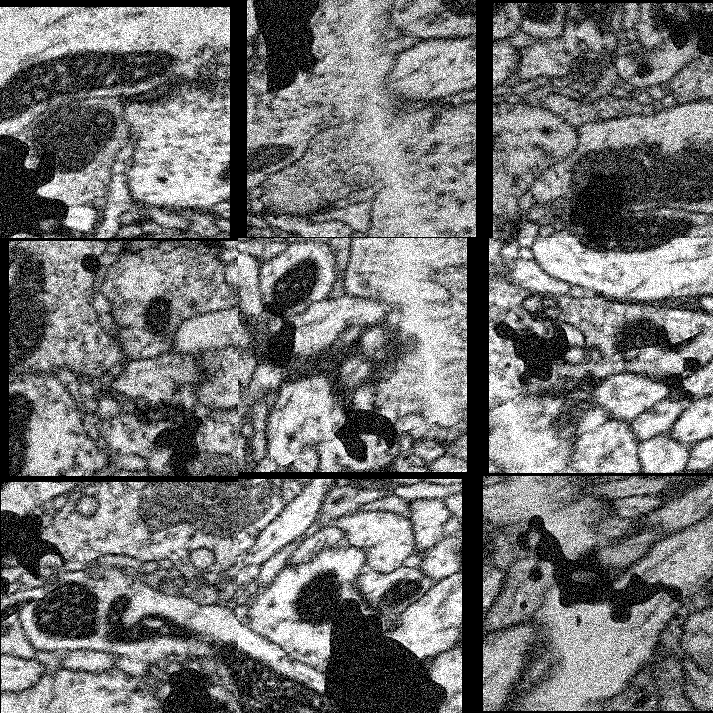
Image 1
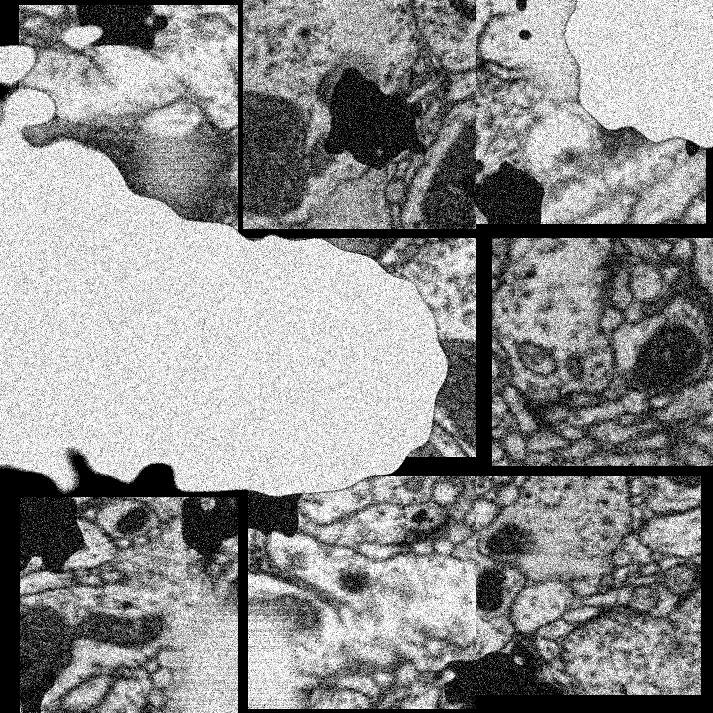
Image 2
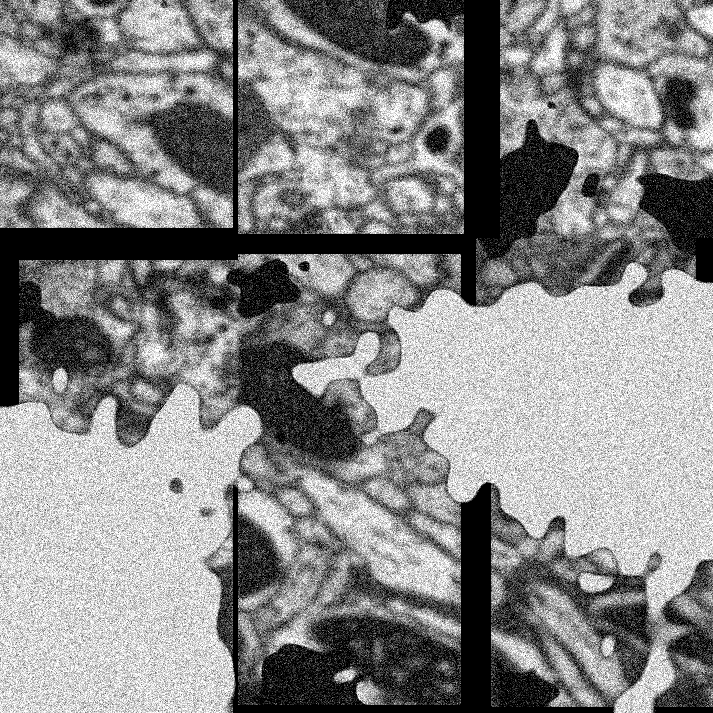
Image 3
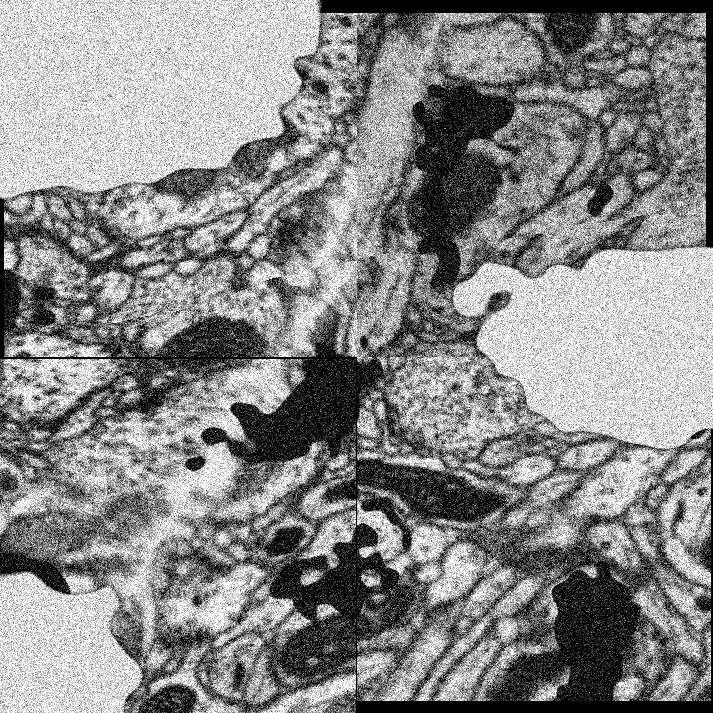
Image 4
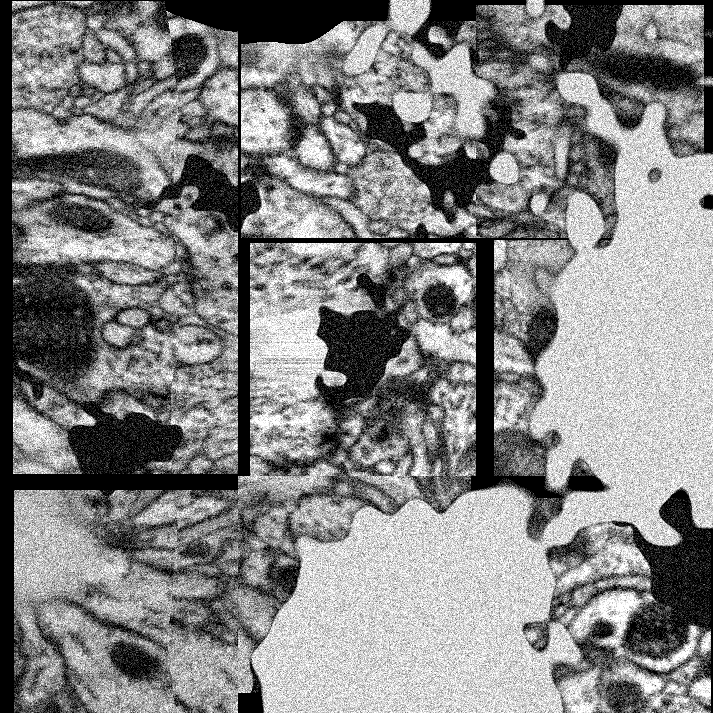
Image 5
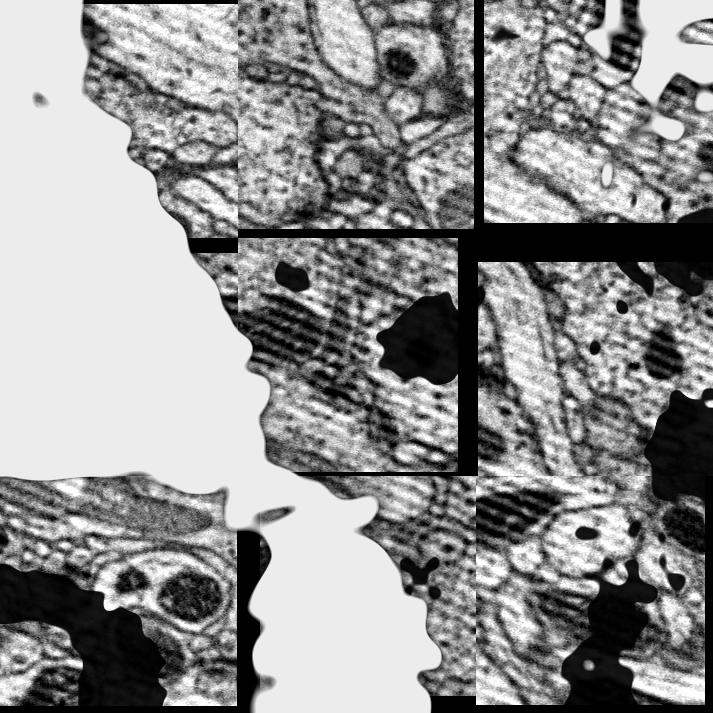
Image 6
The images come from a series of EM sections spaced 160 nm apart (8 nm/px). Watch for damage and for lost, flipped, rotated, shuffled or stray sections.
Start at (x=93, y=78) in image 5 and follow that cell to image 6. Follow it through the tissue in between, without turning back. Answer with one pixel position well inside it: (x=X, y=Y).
(x=587, y=95)

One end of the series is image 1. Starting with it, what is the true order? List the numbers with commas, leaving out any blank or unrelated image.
1, 5, 6, 4, 3, 2

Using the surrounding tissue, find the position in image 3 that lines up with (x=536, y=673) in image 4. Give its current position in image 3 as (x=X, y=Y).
(x=439, y=681)

